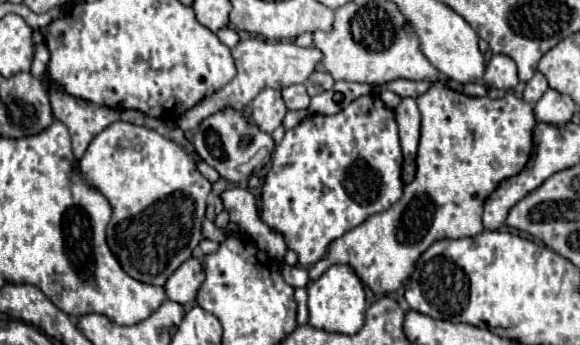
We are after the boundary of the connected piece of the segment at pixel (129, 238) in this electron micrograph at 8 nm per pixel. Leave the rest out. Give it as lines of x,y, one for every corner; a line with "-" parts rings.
115,121
103,129
87,147
79,167
85,183
103,193
113,207
113,217
107,225
107,243
125,273
149,285
163,285
173,271
193,255
203,237
201,223
211,183
197,171
195,161
181,145
165,139
155,129
125,121

